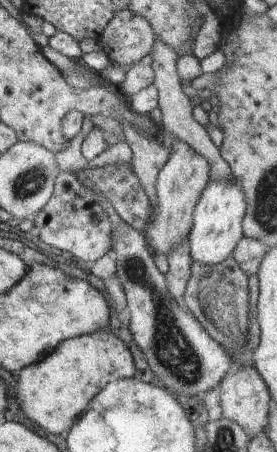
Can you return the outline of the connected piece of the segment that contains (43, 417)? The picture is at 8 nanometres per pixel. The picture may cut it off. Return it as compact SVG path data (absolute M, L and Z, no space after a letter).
M108 328L62 340L53 352L16 373L16 396L23 406L21 410L49 434L66 433L106 384L133 377L136 370L134 356L127 350L127 345L124 338L109 332Z

